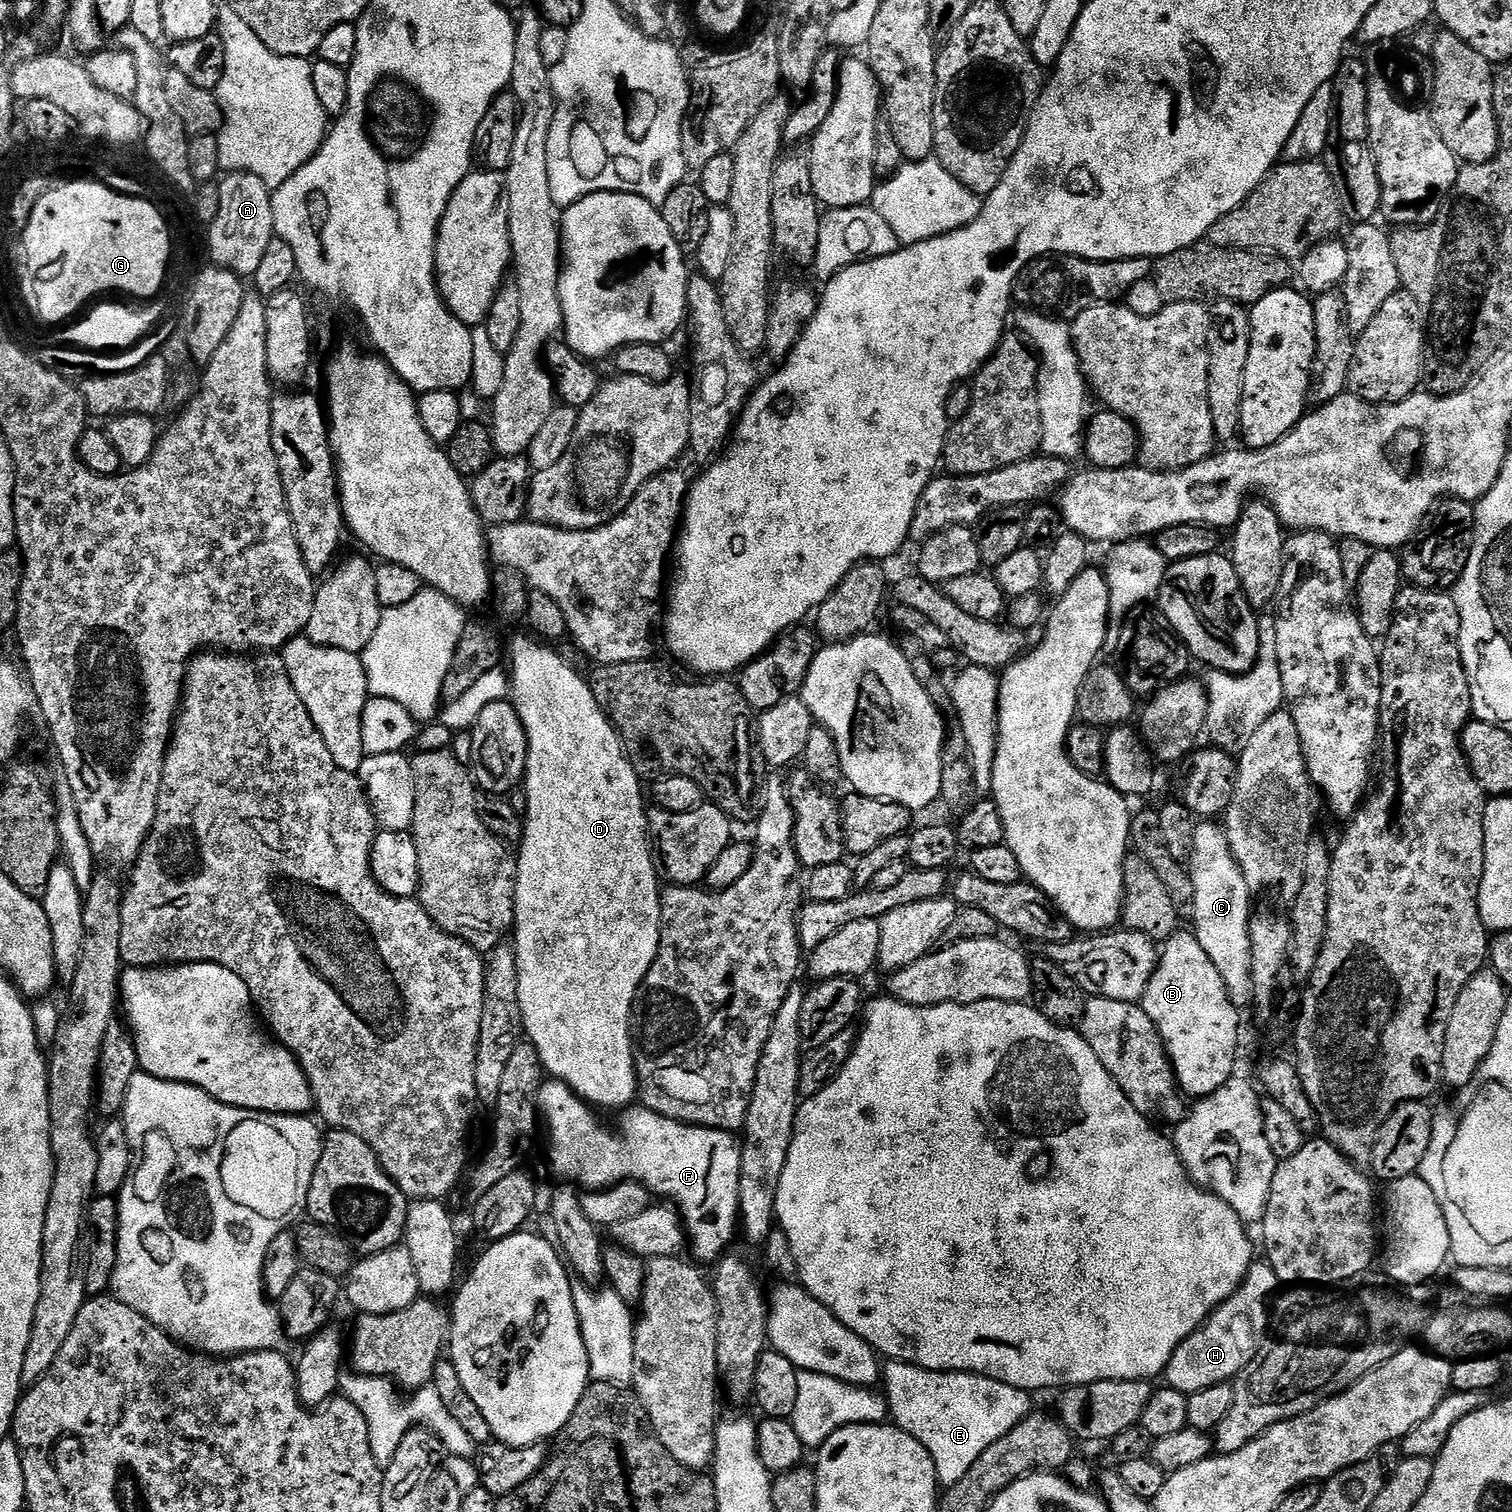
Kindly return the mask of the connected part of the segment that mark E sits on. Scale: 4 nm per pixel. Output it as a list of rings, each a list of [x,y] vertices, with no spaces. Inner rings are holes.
[[[887,1361],[882,1368],[882,1386],[886,1388],[891,1419],[895,1427],[918,1439],[934,1458],[937,1483],[951,1488],[966,1476],[974,1462],[993,1445],[1002,1434],[1010,1434],[1018,1422],[1022,1422],[1033,1411],[1033,1397],[1023,1388],[1015,1388],[1001,1380],[974,1375],[971,1372],[938,1372],[926,1370],[916,1364]]]

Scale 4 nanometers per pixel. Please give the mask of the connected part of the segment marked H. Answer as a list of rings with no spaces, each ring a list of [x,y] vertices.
[[[1253,1263],[1238,1291],[1216,1308],[1205,1320],[1203,1328],[1190,1334],[1190,1338],[1186,1338],[1182,1346],[1178,1346],[1166,1369],[1167,1387],[1191,1394],[1210,1386],[1235,1381],[1241,1373],[1251,1368],[1269,1335],[1270,1313],[1281,1288],[1280,1279],[1269,1264]]]

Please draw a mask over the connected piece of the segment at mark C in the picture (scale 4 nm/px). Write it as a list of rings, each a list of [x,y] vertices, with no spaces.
[[[1208,820],[1197,823],[1193,848],[1188,863],[1194,886],[1194,900],[1190,908],[1194,918],[1192,931],[1220,972],[1233,1004],[1244,1010],[1255,1001],[1251,931],[1254,909],[1250,906],[1252,893],[1249,883],[1229,848],[1229,840],[1217,823]]]

